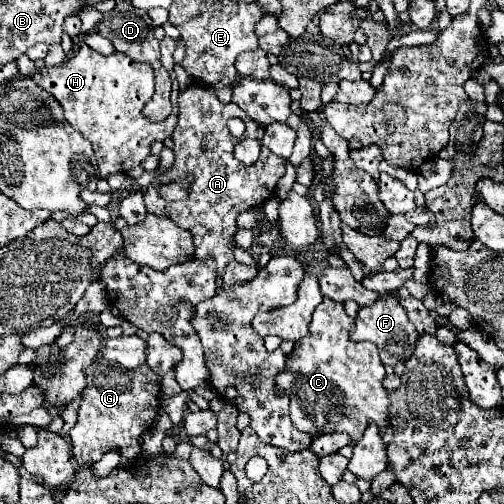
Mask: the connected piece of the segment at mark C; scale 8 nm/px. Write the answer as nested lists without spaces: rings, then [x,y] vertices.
[[[323,299],[313,311],[309,335],[299,339],[287,355],[287,367],[277,375],[277,387],[289,397],[291,421],[303,433],[347,433],[355,445],[355,429],[377,423],[383,433],[389,423],[389,397],[383,387],[385,367],[373,343],[353,343],[349,333],[355,323],[343,311],[343,303]]]

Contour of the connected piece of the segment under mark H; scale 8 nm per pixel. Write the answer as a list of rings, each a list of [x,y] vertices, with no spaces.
[[[163,37],[161,65],[169,71],[169,77],[173,81],[173,111],[161,123],[151,123],[141,115],[143,105],[153,97],[155,69],[149,63],[133,63],[127,55],[119,51],[111,55],[101,55],[83,43],[79,51],[65,59],[59,67],[45,67],[33,75],[33,81],[61,103],[67,123],[71,123],[71,127],[75,127],[93,145],[101,179],[107,179],[111,173],[127,175],[133,167],[141,165],[149,157],[149,147],[153,141],[165,141],[171,137],[171,131],[177,123],[179,95],[179,85],[173,73],[173,51],[175,41],[171,37]]]

